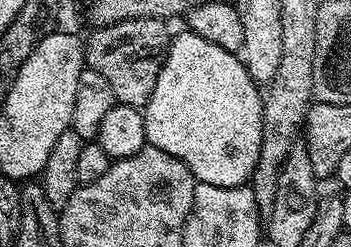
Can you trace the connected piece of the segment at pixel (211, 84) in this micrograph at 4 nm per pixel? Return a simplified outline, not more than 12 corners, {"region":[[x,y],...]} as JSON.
{"region":[[169,40],[147,144],[199,184],[238,187],[262,147],[237,54]]}

